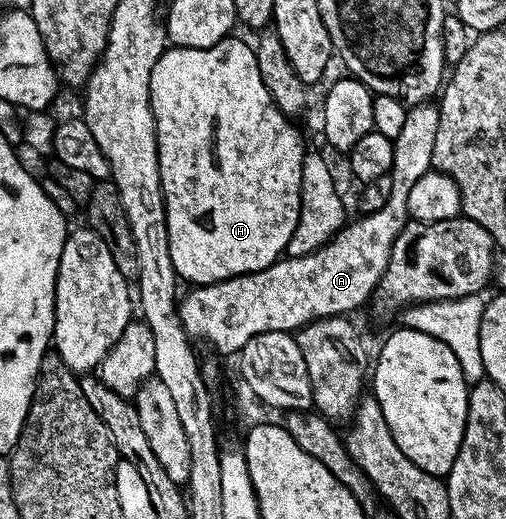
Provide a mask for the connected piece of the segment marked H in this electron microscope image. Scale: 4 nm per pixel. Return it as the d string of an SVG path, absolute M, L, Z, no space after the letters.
M226 38L210 48L166 47L159 62L155 62L155 70L151 70L149 101L153 111L153 121L157 127L159 178L161 179L161 193L165 199L171 262L175 266L178 277L182 281L190 280L190 285L193 286L217 284L221 280L230 280L233 276L258 272L271 266L276 260L282 259L283 253L288 249L291 234L295 234L295 226L299 222L301 213L301 171L307 145L301 141L300 134L293 129L294 121L284 116L275 106L271 94L267 94L267 86L263 86L263 78L259 78L254 45L233 39Z

